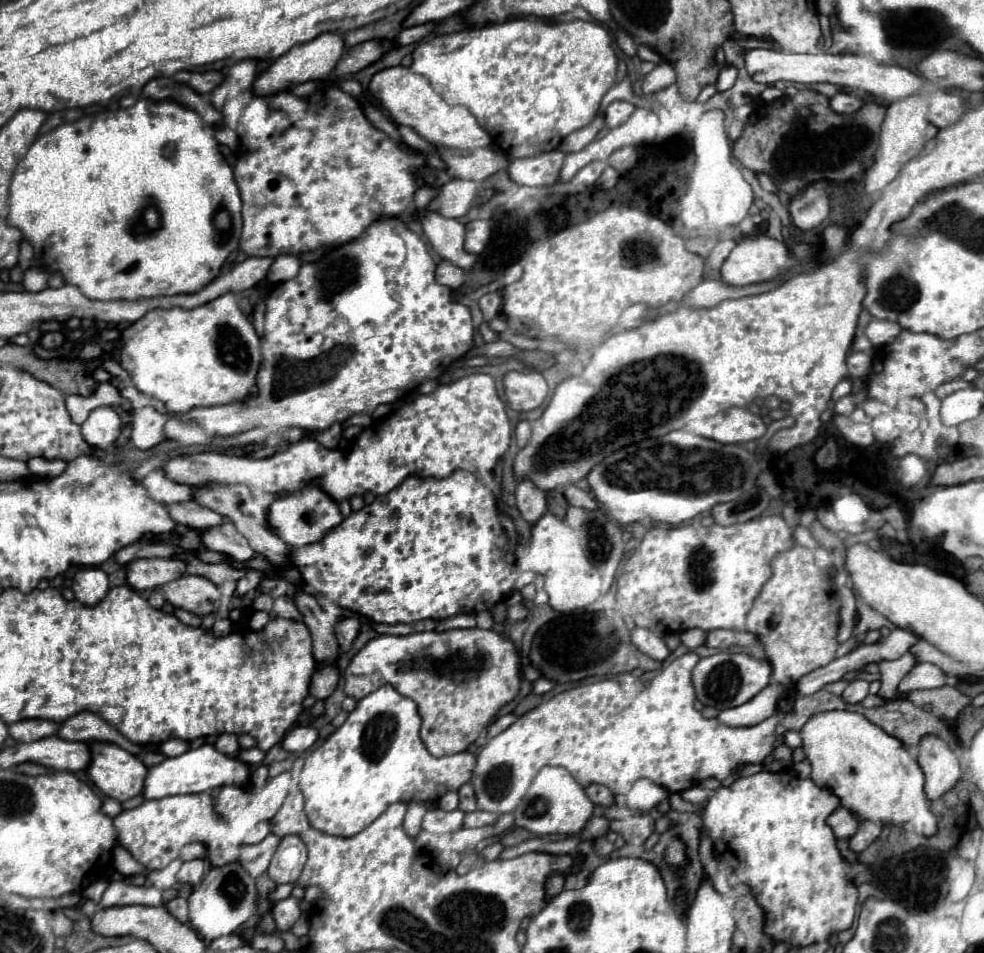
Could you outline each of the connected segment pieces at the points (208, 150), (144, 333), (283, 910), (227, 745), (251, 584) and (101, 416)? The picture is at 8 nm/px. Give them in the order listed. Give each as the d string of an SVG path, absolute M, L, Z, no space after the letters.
M141 97L135 105L127 109L115 109L97 113L97 117L81 117L73 123L63 123L53 131L41 135L27 155L19 161L9 193L9 225L21 229L23 237L33 245L35 259L39 267L49 273L61 273L65 283L77 285L89 299L99 301L137 301L159 295L179 295L179 293L197 293L209 281L219 275L221 265L229 257L229 253L237 247L241 237L241 195L233 177L233 169L225 161L219 151L219 143L215 139L213 127L209 127L201 115L193 109L185 109L185 105L177 105L177 101L149 101L149 97Z
M225 293L215 301L209 301L195 309L153 309L121 335L121 365L133 375L135 387L165 403L169 413L185 413L193 407L225 405L233 401L243 401L245 397L257 393L255 375L261 363L259 335L253 323L239 311L233 293Z
M289 895L287 899L281 899L273 905L271 909L273 913L273 919L275 919L275 925L279 931L289 931L291 925L297 921L297 917L301 915L301 909L299 909L299 901Z
M229 733L219 735L219 739L215 741L215 749L217 749L219 753L229 755L229 757L239 757L239 753L241 753L241 747L239 747L239 741L237 741L237 735L229 735Z
M247 569L245 577L239 579L239 583L237 583L235 595L245 595L245 593L257 589L263 579L265 579L265 573L261 573L261 571L257 571L257 569Z
M97 407L81 425L81 431L89 445L109 449L121 433L121 419L113 407Z

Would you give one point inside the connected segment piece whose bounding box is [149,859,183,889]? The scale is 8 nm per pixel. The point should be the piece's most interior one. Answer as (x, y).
(166, 877)

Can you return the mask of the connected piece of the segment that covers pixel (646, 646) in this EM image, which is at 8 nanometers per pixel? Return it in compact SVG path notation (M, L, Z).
M635 627L631 631L631 641L639 651L643 651L645 655L649 655L649 657L653 657L657 661L665 661L669 657L669 649L667 649L665 641L659 635L655 635L653 631L649 631L649 629Z

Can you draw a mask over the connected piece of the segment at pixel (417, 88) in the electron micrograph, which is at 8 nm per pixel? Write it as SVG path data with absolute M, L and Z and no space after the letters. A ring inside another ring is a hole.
M389 67L373 75L371 93L383 103L383 107L391 113L391 117L399 125L413 127L423 139L437 147L449 147L449 149L477 149L477 147L489 147L493 141L489 133L477 123L473 113L465 105L451 105L447 99L437 95L429 81L413 73L407 67Z

